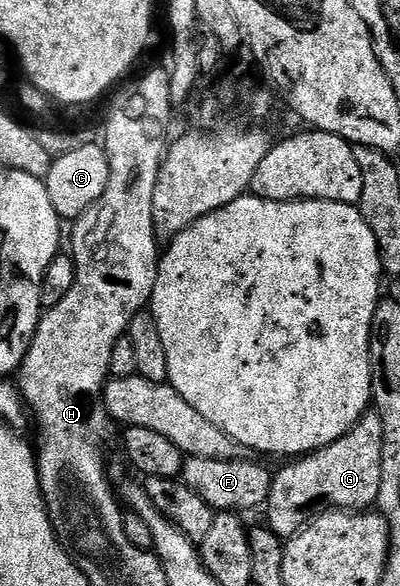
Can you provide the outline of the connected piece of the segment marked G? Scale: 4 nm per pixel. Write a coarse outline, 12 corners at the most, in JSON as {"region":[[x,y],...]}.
{"region":[[383,420],[274,473],[282,540],[326,510],[365,512],[383,473]]}

